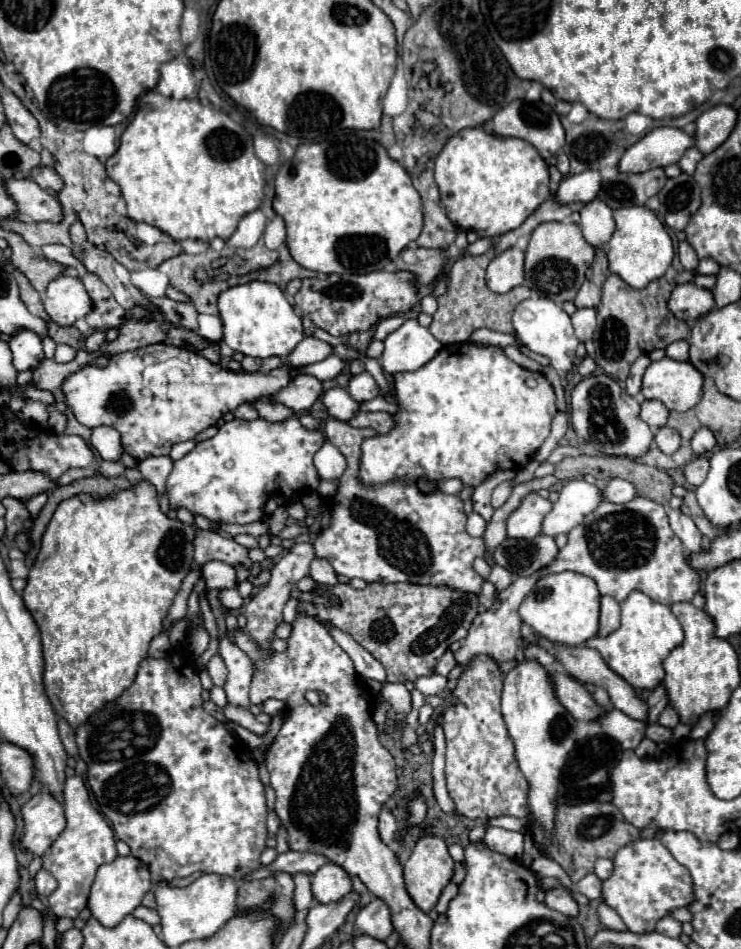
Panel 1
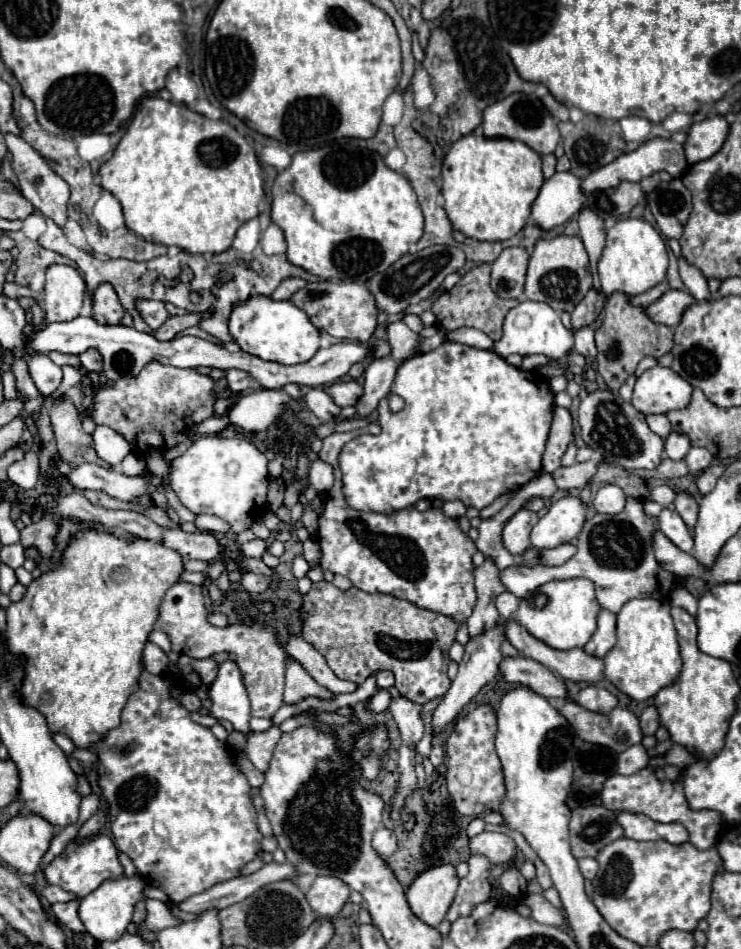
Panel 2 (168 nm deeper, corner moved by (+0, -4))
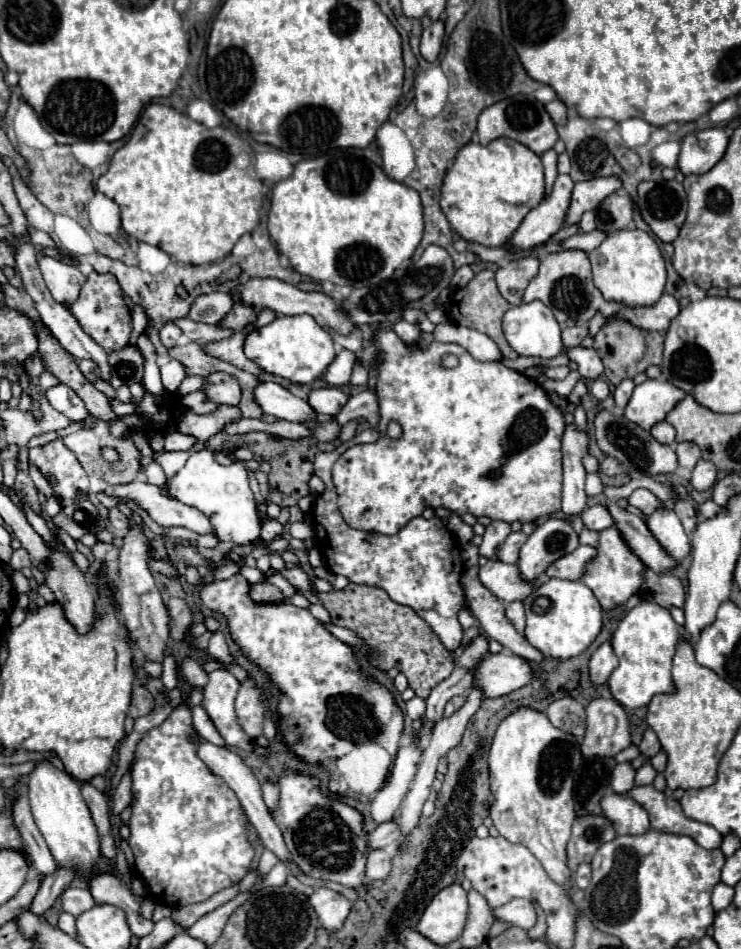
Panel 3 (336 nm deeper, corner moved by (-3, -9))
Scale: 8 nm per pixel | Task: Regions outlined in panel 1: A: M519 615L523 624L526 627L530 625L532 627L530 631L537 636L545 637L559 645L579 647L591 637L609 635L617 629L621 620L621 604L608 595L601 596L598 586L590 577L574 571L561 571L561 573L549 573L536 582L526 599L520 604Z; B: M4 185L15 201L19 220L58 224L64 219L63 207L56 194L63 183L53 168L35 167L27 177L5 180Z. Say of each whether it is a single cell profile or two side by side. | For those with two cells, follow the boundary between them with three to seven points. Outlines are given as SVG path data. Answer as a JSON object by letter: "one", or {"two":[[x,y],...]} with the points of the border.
{"A":{"two":[[601,596],[598,616],[598,635]]},"B":{"two":[[27,177],[34,180],[44,189],[50,189],[55,193]]}}

